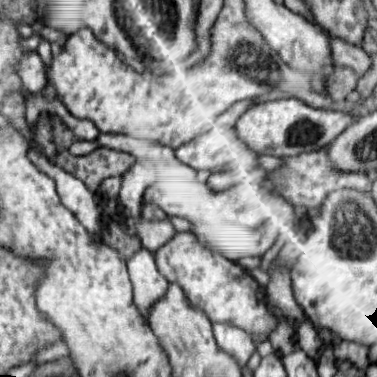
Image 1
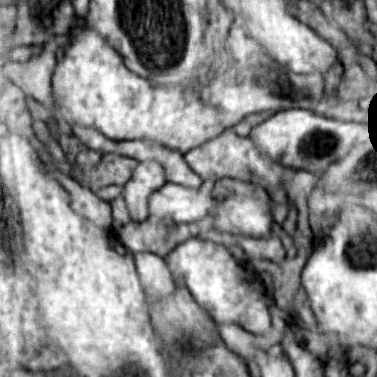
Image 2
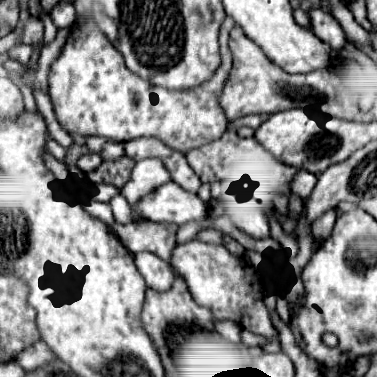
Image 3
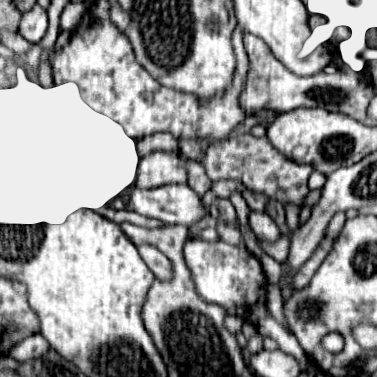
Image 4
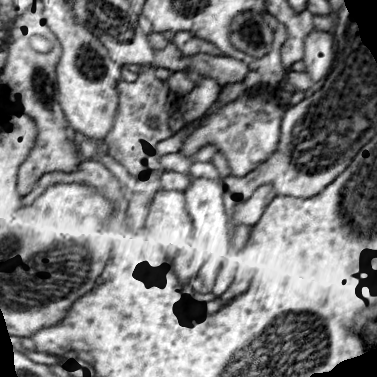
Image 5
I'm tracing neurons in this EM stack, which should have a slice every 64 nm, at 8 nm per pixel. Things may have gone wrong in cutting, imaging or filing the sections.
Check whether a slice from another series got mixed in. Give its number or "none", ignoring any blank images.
none

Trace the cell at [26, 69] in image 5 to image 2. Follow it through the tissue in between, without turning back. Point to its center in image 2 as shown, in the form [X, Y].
[255, 82]

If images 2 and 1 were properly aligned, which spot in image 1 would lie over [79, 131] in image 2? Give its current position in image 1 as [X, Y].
[73, 124]

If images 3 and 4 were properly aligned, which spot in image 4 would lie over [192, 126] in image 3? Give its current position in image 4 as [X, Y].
[201, 125]

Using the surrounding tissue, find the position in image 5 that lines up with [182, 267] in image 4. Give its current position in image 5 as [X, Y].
[259, 170]

